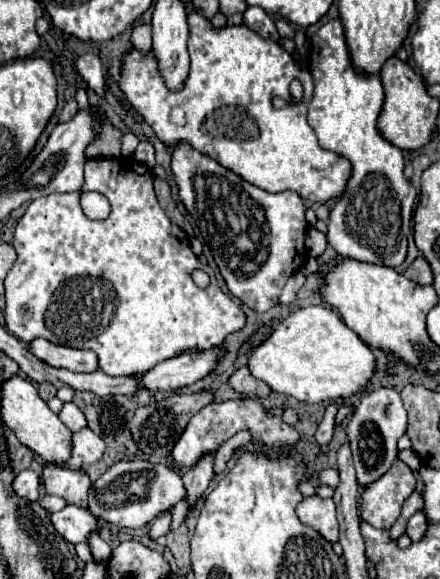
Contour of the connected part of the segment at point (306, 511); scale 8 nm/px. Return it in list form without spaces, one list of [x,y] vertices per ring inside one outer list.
[[[305,496],[297,506],[297,518],[317,530],[325,540],[337,542],[339,538],[339,524],[335,518],[335,502],[333,498],[319,498],[319,496]]]

